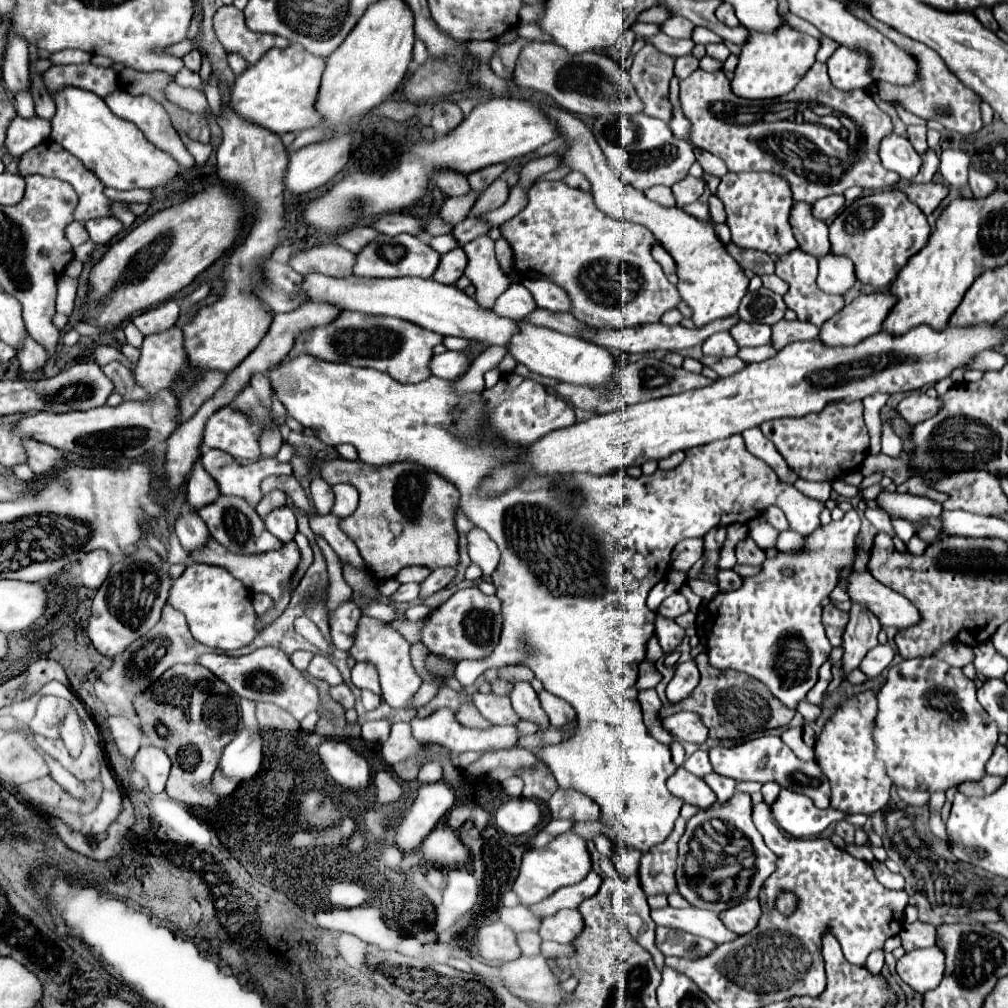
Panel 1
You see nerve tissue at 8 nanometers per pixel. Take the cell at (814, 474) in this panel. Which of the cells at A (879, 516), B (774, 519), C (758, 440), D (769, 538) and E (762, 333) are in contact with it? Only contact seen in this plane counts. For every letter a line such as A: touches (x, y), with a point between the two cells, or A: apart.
A: apart
B: apart
C: touches (778, 452)
D: apart
E: apart

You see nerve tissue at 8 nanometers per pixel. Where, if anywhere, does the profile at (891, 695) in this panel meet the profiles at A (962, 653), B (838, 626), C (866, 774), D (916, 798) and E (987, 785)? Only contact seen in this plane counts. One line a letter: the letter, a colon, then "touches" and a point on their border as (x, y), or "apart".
A: touches (947, 663)
B: apart
C: touches (874, 742)
D: touches (913, 789)
E: touches (970, 781)

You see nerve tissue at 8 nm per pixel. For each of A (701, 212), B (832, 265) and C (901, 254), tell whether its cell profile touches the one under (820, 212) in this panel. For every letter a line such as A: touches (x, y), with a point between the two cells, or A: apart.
A: apart
B: apart
C: touches (834, 216)

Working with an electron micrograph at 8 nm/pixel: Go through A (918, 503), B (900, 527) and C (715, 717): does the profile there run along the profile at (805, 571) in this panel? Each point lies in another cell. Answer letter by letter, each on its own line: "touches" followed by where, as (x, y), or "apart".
A: apart
B: apart
C: touches (752, 677)

